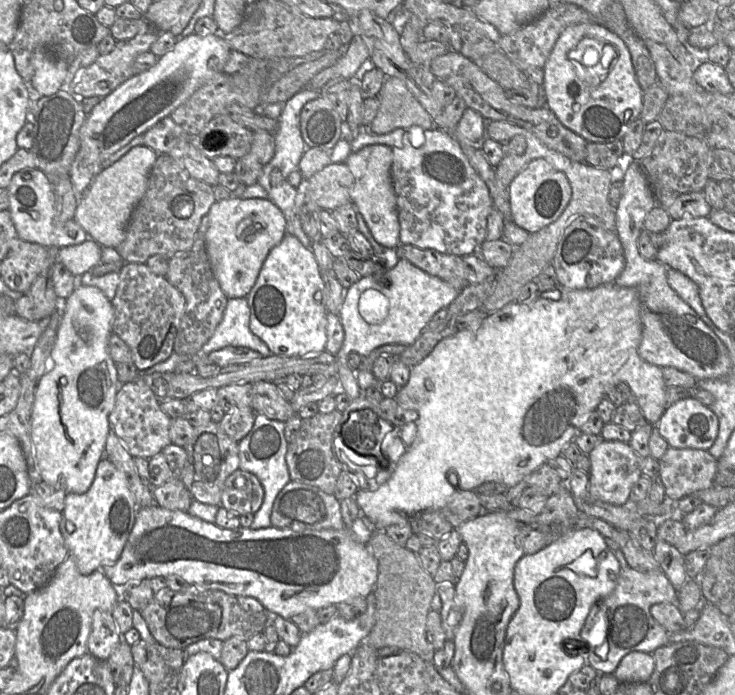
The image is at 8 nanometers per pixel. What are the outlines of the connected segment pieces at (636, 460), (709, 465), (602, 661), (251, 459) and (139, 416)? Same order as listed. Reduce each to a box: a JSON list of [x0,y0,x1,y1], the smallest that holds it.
[[587,439,644,506],[658,447,717,502],[575,566,678,674],[238,413,291,529],[108,384,171,459]]

